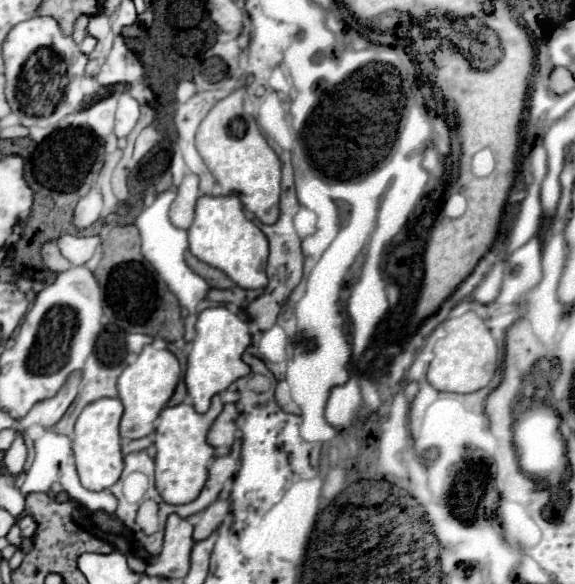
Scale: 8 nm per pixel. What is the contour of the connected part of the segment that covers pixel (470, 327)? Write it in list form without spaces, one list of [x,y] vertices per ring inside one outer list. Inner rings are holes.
[[[466,312],[458,318],[448,318],[444,320],[432,334],[436,338],[434,342],[434,360],[430,362],[428,368],[428,382],[442,392],[460,392],[460,394],[468,394],[468,392],[476,392],[484,386],[488,386],[488,382],[492,380],[494,372],[496,372],[496,362],[498,362],[498,348],[496,342],[486,326],[486,322],[476,316],[474,312]]]

